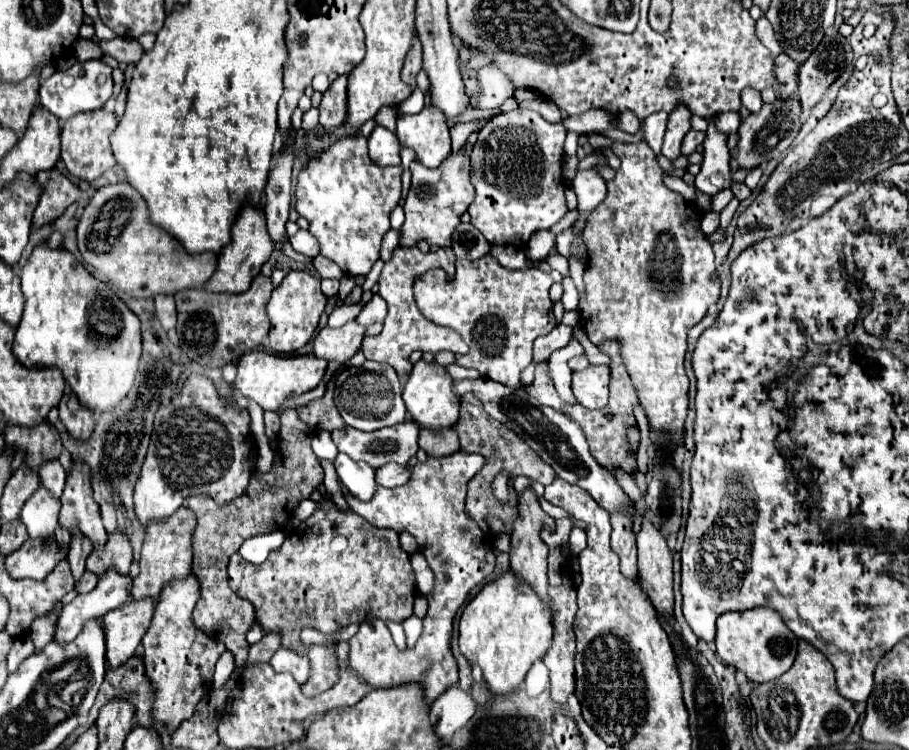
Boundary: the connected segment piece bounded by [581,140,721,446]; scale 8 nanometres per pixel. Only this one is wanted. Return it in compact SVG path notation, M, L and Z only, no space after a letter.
M613 140L611 150L619 156L621 168L617 170L617 176L607 182L607 198L591 214L583 234L591 264L583 276L587 296L581 302L581 322L593 344L601 344L607 338L617 338L621 342L625 368L631 374L631 382L651 426L673 438L671 442L677 446L687 416L689 378L683 366L687 332L701 322L707 308L719 300L721 292L715 254L711 244L705 240L699 222L691 220L691 208L685 204L683 196L663 184L663 170L659 168L649 144L645 140L635 144Z

